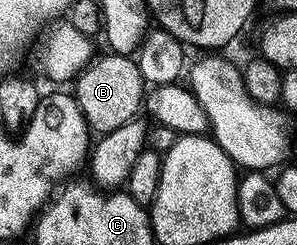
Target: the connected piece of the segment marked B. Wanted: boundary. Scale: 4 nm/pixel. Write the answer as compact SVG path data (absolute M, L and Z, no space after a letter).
M112 52L98 53L75 79L75 97L86 124L94 135L115 132L142 113L147 97L147 83L137 67L136 57Z

